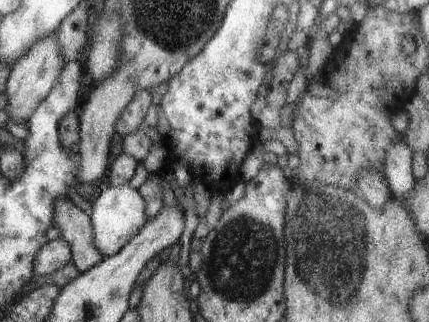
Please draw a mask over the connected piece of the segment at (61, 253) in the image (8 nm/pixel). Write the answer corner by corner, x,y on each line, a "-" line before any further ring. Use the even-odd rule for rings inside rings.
62,238
54,241
47,241
44,247
38,249
36,259
34,259
34,276
50,275
61,267
71,262
72,255
70,245

